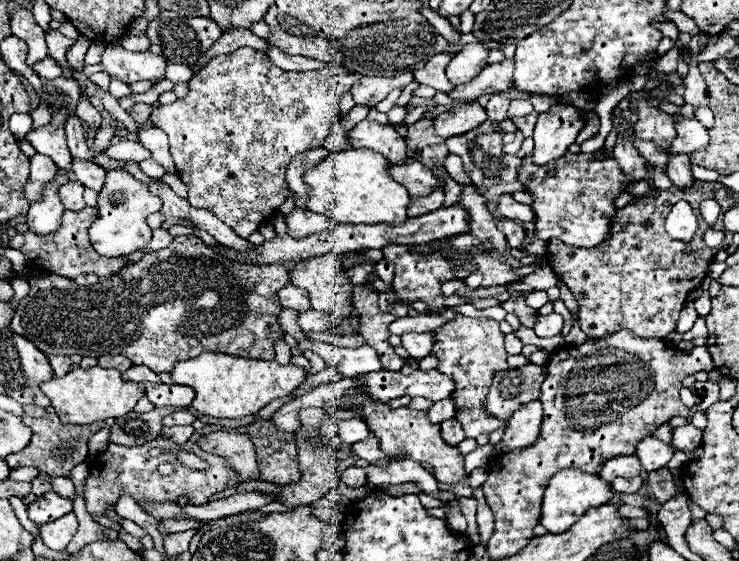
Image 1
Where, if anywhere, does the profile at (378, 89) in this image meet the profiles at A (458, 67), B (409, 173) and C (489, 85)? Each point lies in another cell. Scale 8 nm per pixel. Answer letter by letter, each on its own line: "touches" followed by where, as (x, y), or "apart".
A: apart
B: apart
C: apart

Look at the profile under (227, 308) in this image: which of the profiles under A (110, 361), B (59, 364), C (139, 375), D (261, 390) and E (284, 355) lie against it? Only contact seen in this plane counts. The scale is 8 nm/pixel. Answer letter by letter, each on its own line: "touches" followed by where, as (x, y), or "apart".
A: touches (117, 354)
B: touches (60, 355)
C: touches (146, 366)
D: touches (222, 352)
E: touches (273, 347)

